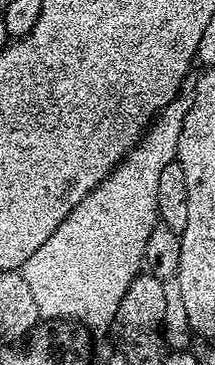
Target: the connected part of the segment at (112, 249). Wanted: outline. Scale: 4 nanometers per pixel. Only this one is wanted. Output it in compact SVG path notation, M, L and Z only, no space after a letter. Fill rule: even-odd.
M190 73L177 96L145 128L145 134L125 154L124 161L90 195L83 197L83 201L79 201L79 205L67 213L63 225L59 225L59 229L55 229L55 233L51 233L51 237L47 237L47 241L43 241L43 245L39 245L31 257L27 257L23 274L35 297L35 305L39 305L42 320L72 321L93 333L100 327L108 328L116 320L123 293L127 293L134 277L142 274L147 237L151 237L151 233L159 226L159 176L163 174L163 169L167 169L167 165L176 160L179 133L183 133L183 121L187 121L196 84L197 75Z

